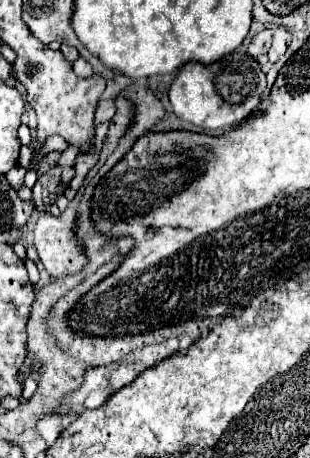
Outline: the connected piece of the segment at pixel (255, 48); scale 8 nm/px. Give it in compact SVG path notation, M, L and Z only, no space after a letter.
M264 29L248 46L250 54L257 57L261 54L266 54L272 45L273 32L271 29Z

